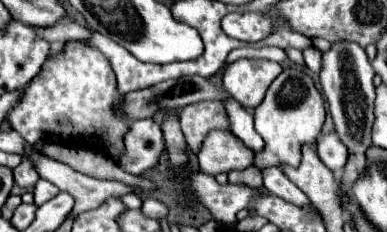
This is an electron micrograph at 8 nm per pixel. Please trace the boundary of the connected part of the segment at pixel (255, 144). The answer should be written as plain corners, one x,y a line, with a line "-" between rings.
224,101
228,117
230,117
230,129
232,133
244,141
244,145
248,145
248,149
252,149
254,153
262,153
264,151
264,139
256,133
254,129
254,119
252,113
246,111
238,101

